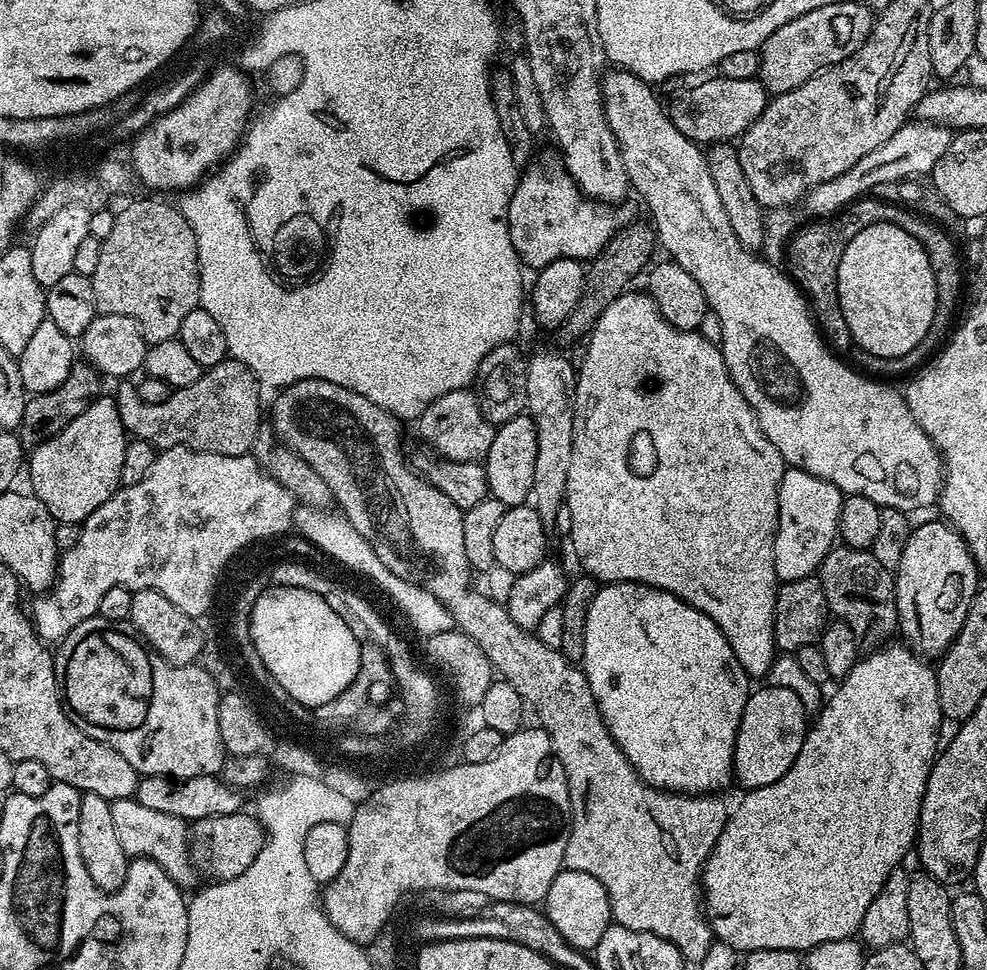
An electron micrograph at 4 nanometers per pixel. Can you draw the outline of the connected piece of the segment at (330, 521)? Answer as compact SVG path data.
M298 504L292 515L292 525L293 529L298 530L302 537L312 544L315 543L332 559L376 582L396 602L411 626L422 634L421 637L427 638L453 629L454 625L449 611L429 591L390 573L390 570L387 570L382 560L378 558L378 554L374 552L373 547L366 542L366 538L362 537L362 534L358 534L358 530L341 513L328 508Z

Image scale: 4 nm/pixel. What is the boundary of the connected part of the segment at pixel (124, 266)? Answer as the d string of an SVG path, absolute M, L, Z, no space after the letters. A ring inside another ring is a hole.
M136 200L126 205L116 212L110 238L99 241L98 248L100 253L96 256L96 265L90 269L97 313L134 318L149 345L177 339L186 314L190 314L190 310L197 308L200 302L198 242L179 207L175 203L163 204L160 200Z

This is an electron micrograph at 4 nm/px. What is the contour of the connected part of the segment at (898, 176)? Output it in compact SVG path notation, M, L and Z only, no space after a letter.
M925 120L903 124L898 131L890 134L890 138L886 138L886 142L882 142L882 146L878 146L878 150L870 150L870 154L866 154L866 158L858 158L850 170L838 174L838 178L830 178L830 182L822 182L822 186L809 192L806 197L809 217L835 216L856 200L867 197L875 188L882 186L882 182L927 177L938 158L946 154L946 146L950 146L953 135L953 129Z

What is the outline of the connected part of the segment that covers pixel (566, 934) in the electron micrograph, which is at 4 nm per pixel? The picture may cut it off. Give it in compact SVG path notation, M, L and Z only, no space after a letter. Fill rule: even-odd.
M564 868L558 873L554 882L550 882L550 890L546 890L543 908L543 915L553 930L572 948L585 954L596 949L598 942L602 942L602 934L606 934L608 927L614 923L606 886L602 886L602 882L591 874L582 874L582 870Z

